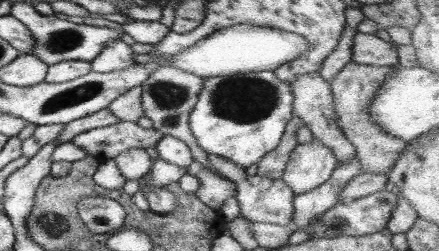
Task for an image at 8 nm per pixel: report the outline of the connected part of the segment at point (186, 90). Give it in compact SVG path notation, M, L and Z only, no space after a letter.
M162 66L148 76L141 88L144 116L152 120L152 128L161 131L164 136L170 135L181 139L190 148L193 159L199 161L206 169L213 169L214 173L219 173L212 167L207 153L196 143L189 126L190 112L196 105L199 91L203 88L203 78L177 67Z

